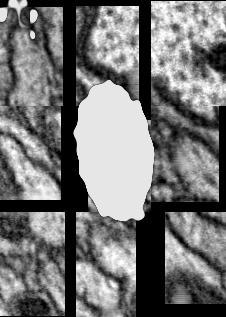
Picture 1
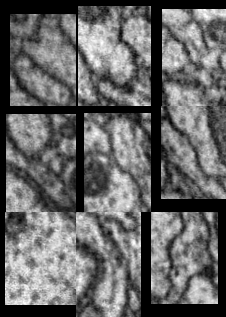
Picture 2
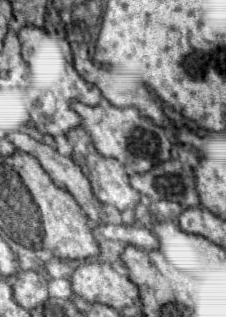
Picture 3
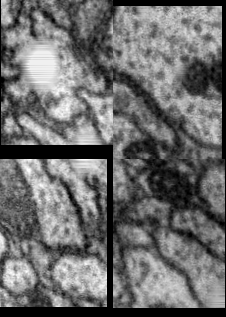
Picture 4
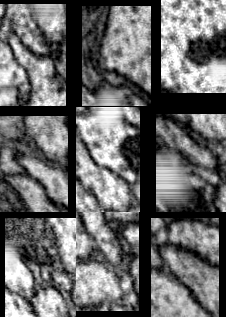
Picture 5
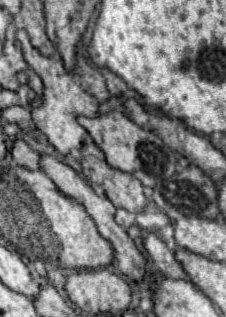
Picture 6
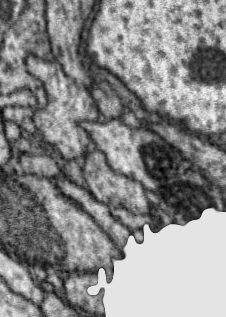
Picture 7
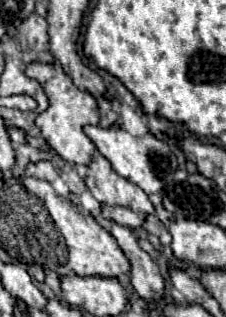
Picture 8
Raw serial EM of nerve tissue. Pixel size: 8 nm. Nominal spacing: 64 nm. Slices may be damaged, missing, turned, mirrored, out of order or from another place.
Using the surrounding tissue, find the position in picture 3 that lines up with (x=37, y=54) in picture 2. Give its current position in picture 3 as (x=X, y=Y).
(x=222, y=255)

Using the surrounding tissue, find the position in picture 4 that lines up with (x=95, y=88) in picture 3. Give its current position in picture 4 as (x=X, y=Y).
(x=102, y=72)

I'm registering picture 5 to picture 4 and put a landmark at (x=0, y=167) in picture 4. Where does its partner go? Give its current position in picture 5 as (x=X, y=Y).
(x=2, y=197)

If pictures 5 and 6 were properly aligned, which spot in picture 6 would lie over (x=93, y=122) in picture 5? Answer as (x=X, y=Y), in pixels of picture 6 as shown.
(x=105, y=122)

